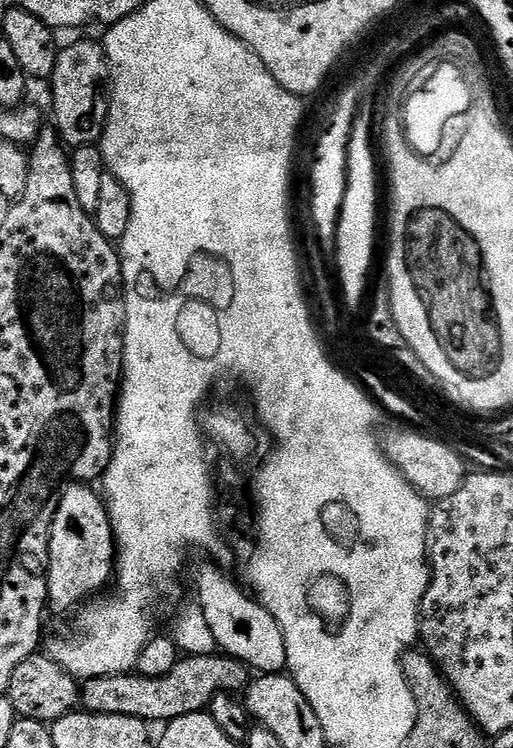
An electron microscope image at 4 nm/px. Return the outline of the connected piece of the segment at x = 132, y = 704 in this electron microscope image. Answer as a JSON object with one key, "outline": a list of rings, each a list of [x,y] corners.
{"outline":[[[185,655],[170,670],[161,676],[141,676],[135,671],[119,672],[109,676],[90,676],[81,683],[80,704],[83,711],[98,715],[126,715],[145,722],[177,720],[186,714],[207,709],[208,703],[219,692],[240,694],[250,683],[250,669],[241,660],[232,656]]]}

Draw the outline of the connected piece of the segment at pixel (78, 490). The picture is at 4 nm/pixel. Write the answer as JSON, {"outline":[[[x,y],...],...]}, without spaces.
{"outline":[[[72,482],[60,492],[48,543],[48,602],[51,611],[79,609],[101,590],[107,589],[113,579],[117,550],[108,505],[101,493],[92,488],[95,487],[84,482]]]}

